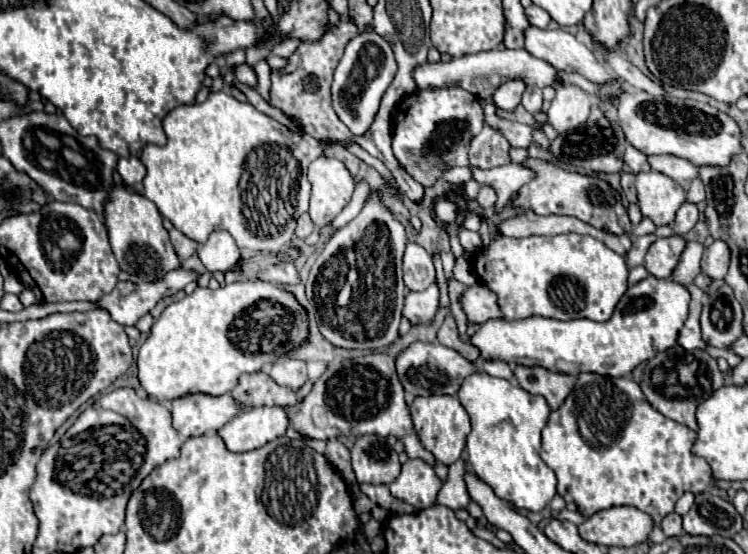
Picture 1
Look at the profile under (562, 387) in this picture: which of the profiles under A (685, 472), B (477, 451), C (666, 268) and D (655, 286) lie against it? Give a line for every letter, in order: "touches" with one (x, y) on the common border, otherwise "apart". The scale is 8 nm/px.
A: touches (566, 396)
B: touches (533, 394)
C: apart
D: touches (546, 369)

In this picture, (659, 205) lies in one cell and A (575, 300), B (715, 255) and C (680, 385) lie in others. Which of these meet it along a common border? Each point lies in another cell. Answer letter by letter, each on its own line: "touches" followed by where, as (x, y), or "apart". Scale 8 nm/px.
A: apart
B: apart
C: apart

